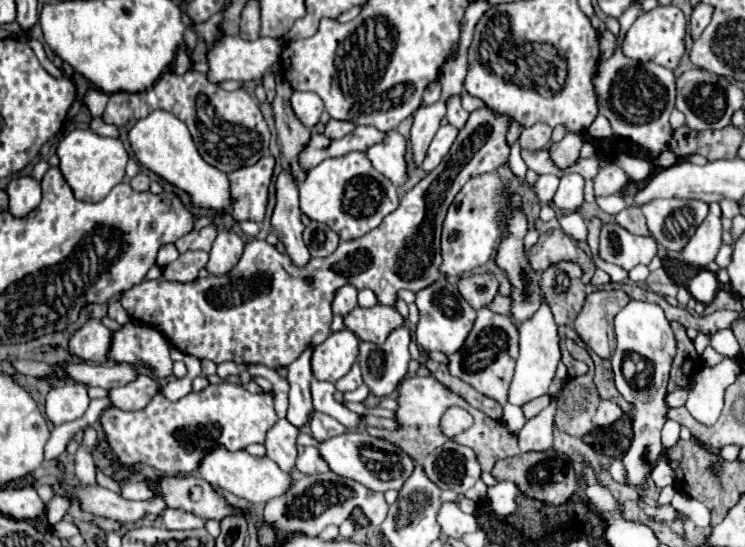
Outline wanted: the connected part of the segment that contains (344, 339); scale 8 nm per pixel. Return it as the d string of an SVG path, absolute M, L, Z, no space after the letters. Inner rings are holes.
M350 330L332 332L322 344L318 344L312 352L312 374L316 380L336 382L358 358L360 338Z

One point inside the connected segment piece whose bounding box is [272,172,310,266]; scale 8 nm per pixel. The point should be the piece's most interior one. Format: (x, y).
(286, 220)

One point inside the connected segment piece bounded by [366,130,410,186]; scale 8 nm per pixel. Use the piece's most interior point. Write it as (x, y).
(389, 157)

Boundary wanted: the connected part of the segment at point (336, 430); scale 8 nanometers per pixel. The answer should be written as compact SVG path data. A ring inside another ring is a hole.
M322 412L312 414L310 430L312 430L312 435L318 442L326 442L326 440L346 432L346 428L338 420L334 420L334 418L330 418L330 416L322 414Z

